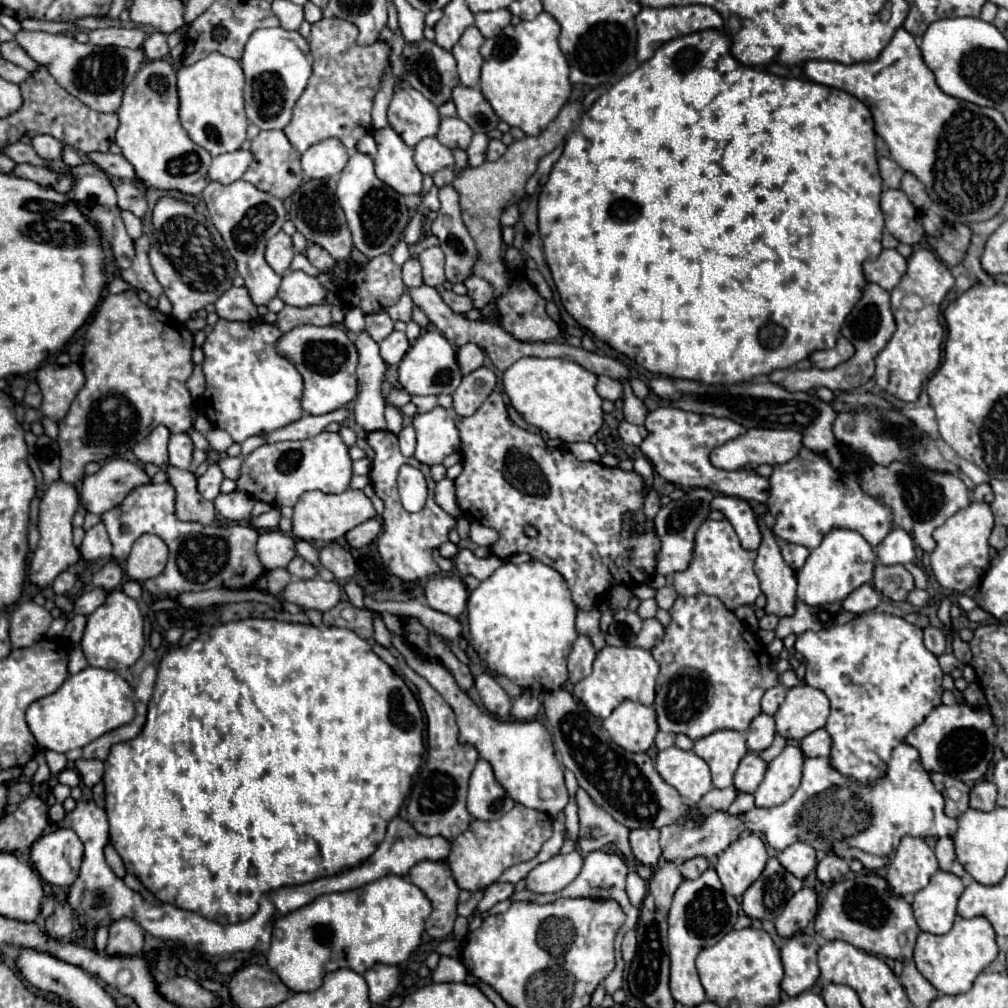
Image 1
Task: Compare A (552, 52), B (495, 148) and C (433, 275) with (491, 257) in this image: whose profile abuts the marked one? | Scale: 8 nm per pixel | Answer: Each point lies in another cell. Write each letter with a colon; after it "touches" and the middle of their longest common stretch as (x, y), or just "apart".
A: touches (549, 124)
B: touches (498, 157)
C: apart

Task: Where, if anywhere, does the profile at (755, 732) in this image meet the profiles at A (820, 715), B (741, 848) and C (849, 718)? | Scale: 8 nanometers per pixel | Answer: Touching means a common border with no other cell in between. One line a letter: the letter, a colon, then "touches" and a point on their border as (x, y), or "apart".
A: touches (774, 725)
B: apart
C: apart

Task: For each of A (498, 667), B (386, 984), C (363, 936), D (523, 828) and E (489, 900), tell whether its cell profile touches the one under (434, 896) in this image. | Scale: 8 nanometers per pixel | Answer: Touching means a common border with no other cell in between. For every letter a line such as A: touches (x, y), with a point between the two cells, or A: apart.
A: apart
B: apart
C: touches (427, 899)
D: touches (452, 875)
E: apart

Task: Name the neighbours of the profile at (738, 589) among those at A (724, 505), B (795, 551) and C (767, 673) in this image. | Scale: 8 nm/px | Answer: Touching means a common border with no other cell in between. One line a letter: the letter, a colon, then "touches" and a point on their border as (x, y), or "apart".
A: touches (738, 537)
B: apart
C: touches (709, 595)

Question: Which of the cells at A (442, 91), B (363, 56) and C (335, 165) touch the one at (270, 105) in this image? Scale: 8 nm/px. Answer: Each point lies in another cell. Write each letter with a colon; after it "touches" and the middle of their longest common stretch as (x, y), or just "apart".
A: apart
B: touches (306, 83)
C: apart

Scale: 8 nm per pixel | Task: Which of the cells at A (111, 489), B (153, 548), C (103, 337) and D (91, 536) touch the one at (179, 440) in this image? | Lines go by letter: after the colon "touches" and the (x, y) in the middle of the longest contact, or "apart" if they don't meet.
A: apart
B: apart
C: touches (179, 433)
D: apart

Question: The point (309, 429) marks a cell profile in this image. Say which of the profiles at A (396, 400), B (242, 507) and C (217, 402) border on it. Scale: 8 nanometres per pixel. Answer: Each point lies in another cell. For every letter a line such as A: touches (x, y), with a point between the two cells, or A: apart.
A: apart
B: apart
C: touches (285, 425)

